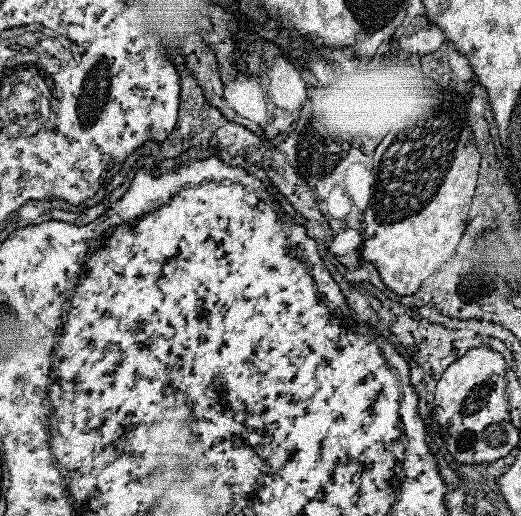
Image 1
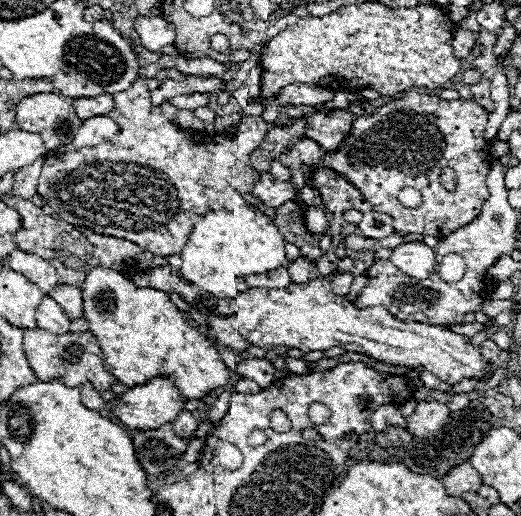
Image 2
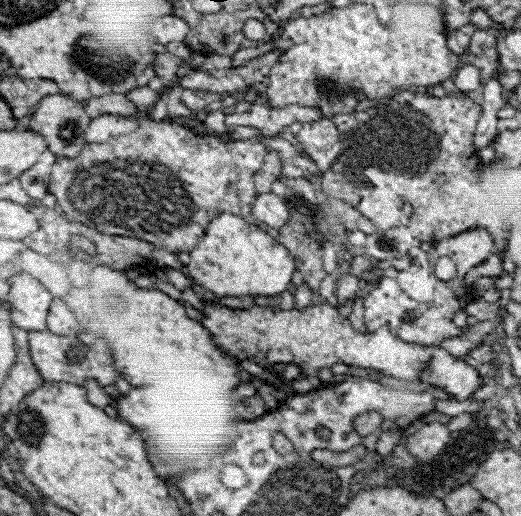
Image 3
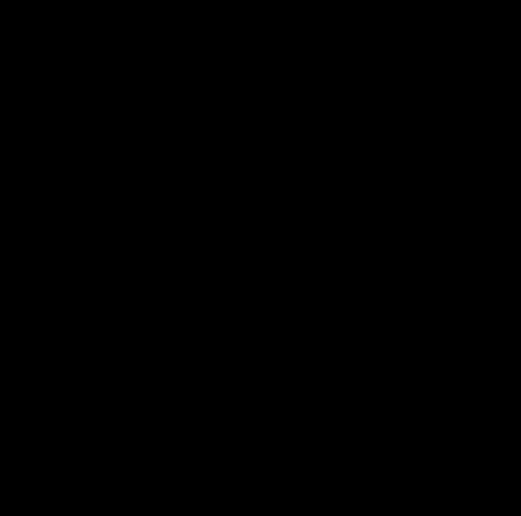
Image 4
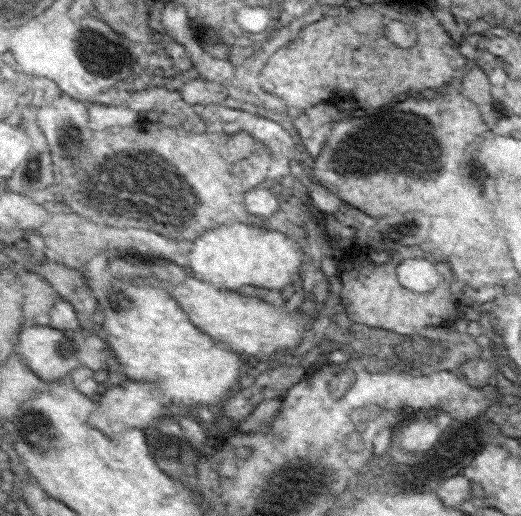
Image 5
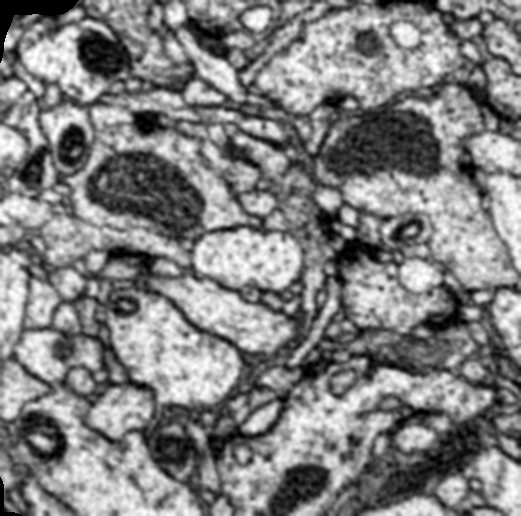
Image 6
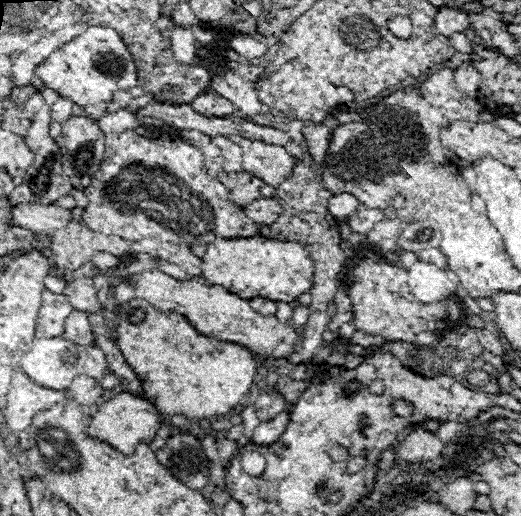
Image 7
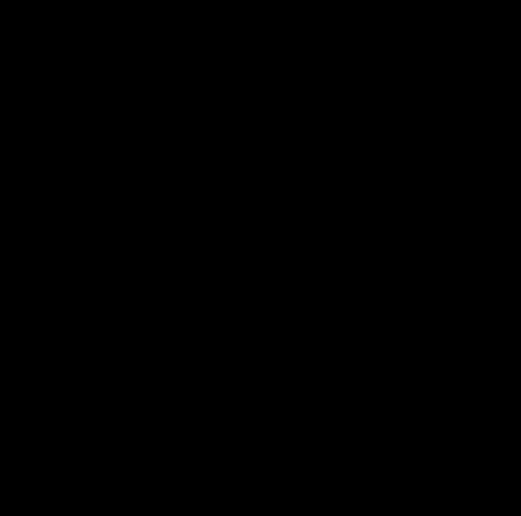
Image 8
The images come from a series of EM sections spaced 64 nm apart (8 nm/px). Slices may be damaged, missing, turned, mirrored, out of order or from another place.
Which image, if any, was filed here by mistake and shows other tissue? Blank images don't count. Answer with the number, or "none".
1

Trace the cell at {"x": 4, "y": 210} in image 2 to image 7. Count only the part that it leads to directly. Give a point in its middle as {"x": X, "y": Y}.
{"x": 40, "y": 218}

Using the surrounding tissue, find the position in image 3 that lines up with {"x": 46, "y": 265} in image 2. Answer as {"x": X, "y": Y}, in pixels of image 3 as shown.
{"x": 53, "y": 263}

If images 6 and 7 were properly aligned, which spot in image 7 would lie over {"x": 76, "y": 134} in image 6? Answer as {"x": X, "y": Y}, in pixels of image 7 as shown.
{"x": 85, "y": 141}

